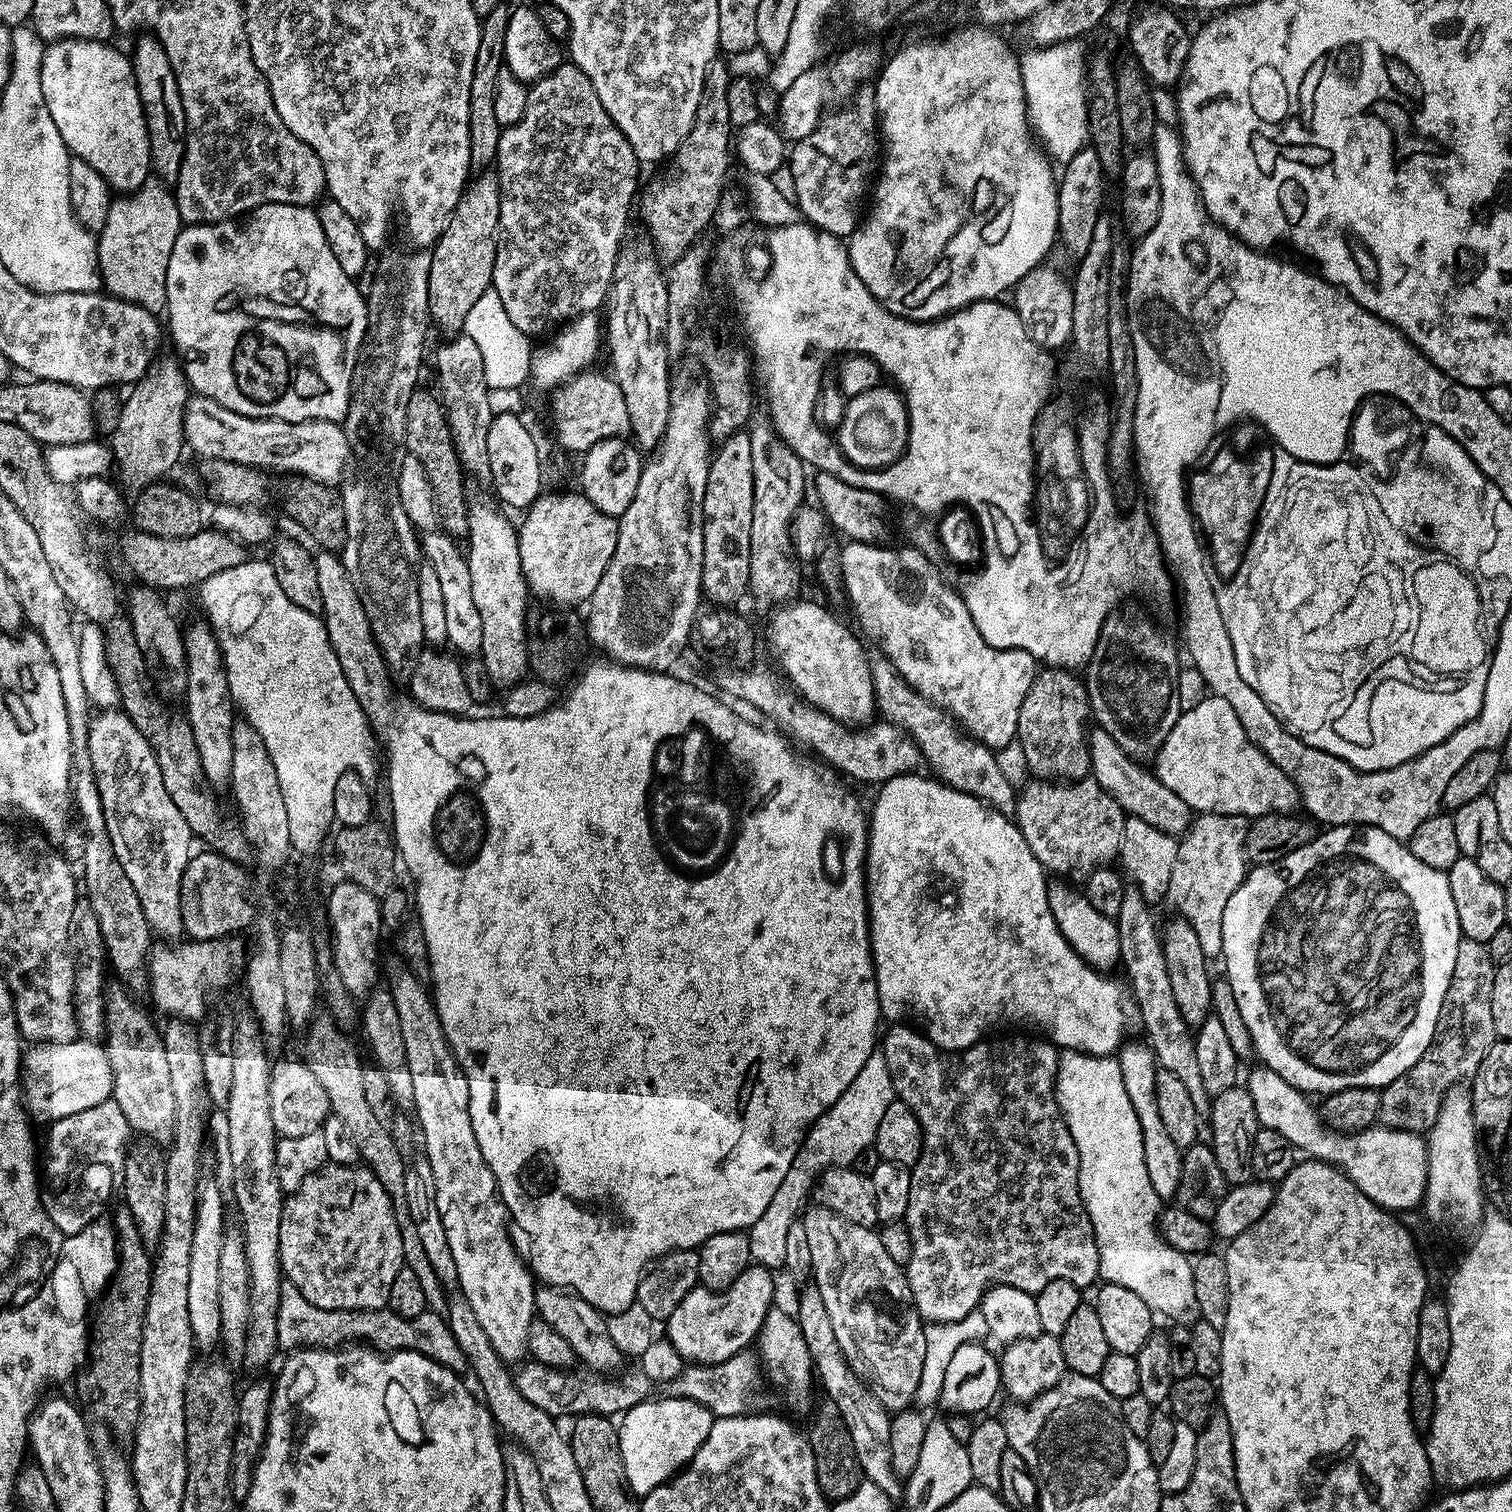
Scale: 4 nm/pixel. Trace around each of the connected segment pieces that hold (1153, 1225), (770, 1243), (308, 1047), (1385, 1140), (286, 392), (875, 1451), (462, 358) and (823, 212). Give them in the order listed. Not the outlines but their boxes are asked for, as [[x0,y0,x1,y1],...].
[[1056,1050,1200,1326],[747,1050,897,1270],[303,1015,446,1313],[1246,1066,1428,1214],[166,204,368,422],[794,1286,903,1502],[436,334,494,482],[791,86,878,238]]

